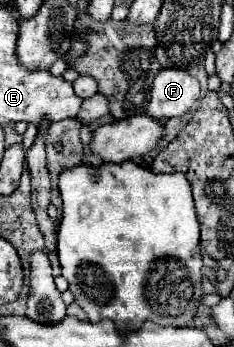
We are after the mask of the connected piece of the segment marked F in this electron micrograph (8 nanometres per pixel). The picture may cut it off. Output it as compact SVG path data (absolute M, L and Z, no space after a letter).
M161 69L153 79L147 115L159 121L183 117L199 99L199 81L181 69Z

